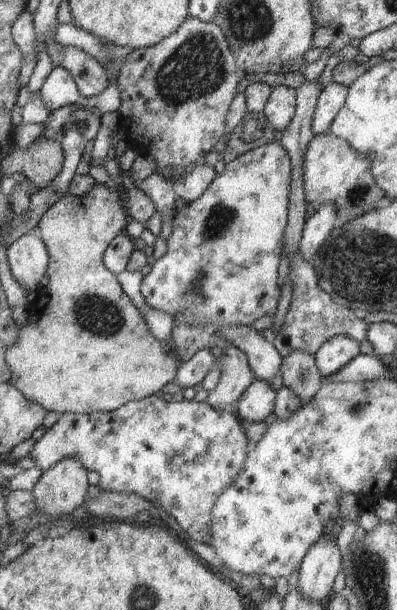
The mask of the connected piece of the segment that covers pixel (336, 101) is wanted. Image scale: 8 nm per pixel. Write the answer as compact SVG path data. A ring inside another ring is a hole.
M334 82L323 88L317 100L312 121L312 132L315 136L330 132L331 122L345 105L348 93L349 87L342 83Z

